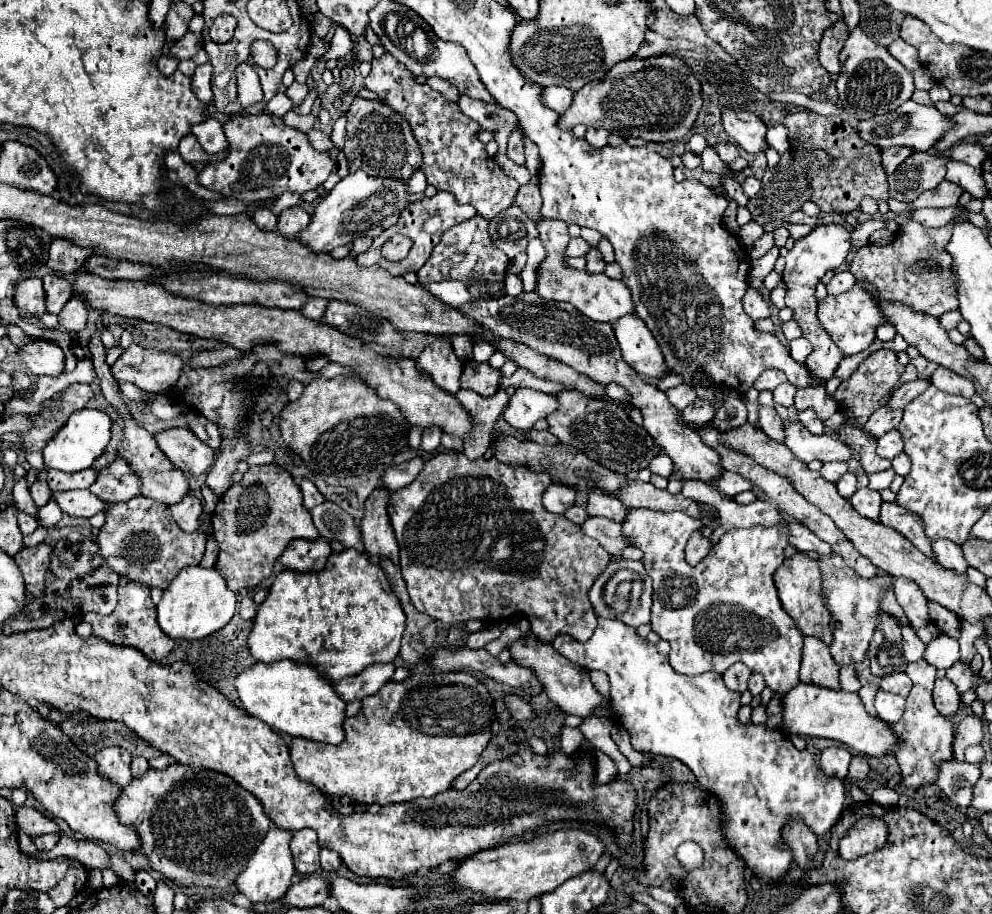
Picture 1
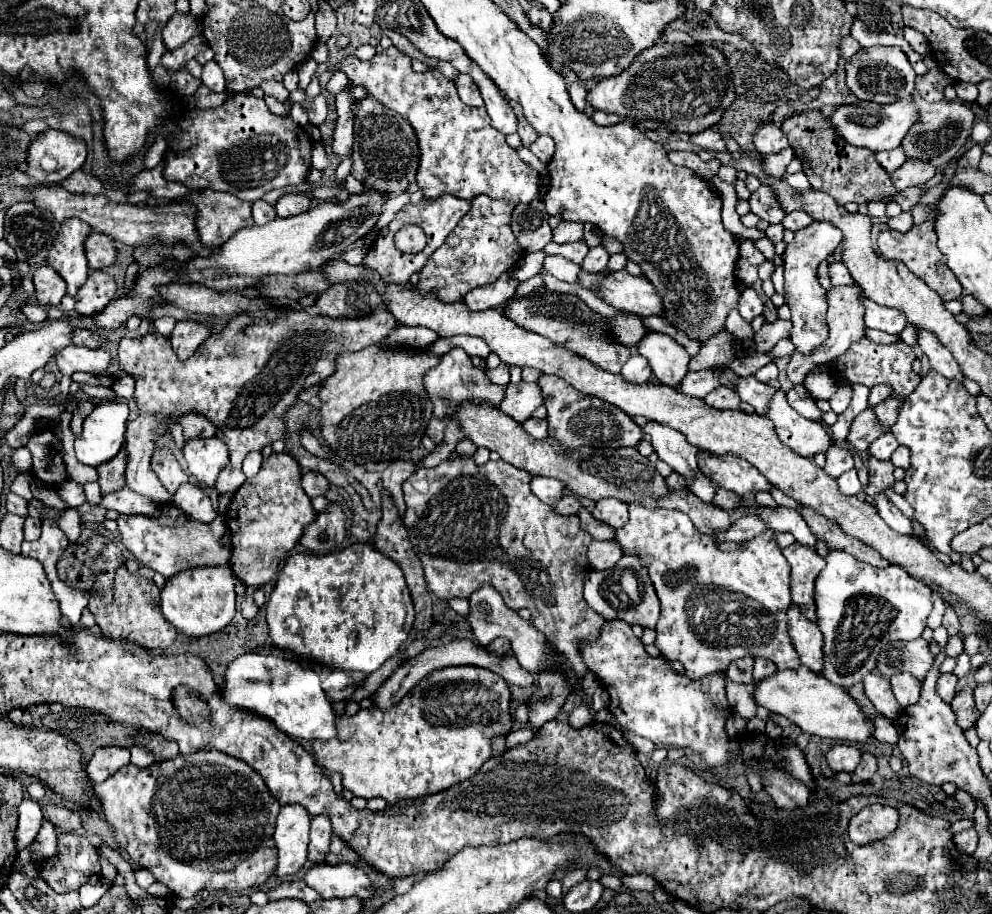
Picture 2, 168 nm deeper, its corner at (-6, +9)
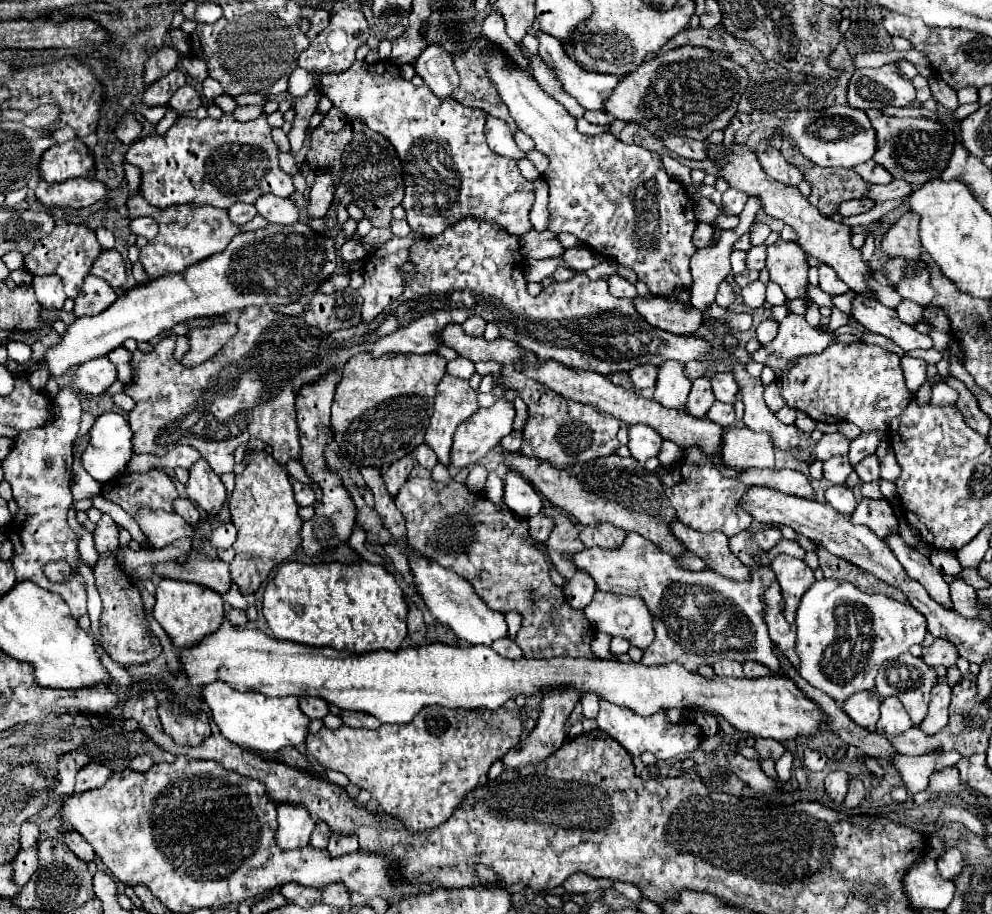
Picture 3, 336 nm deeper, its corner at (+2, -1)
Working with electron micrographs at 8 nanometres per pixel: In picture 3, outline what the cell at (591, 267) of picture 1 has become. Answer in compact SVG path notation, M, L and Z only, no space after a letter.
M602 261L602 263L598 263L596 267L592 267L592 269L586 271L586 275L588 275L590 279L608 279L608 277L612 277L612 275L616 275L616 273L618 273L618 271L616 271L614 261Z

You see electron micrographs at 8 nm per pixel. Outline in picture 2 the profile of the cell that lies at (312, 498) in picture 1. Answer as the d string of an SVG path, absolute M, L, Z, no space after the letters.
M306 471L302 477L302 487L308 493L308 497L318 497L324 495L330 489L330 483L326 481L326 477L318 471Z

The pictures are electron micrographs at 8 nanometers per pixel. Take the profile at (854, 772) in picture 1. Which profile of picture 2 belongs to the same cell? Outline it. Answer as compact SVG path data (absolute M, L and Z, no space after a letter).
M864 753L864 755L862 755L860 765L858 765L858 767L856 767L856 771L854 771L854 777L856 777L856 779L862 779L862 781L868 781L868 779L872 779L872 777L874 777L876 767L878 767L876 757L874 757L872 753Z

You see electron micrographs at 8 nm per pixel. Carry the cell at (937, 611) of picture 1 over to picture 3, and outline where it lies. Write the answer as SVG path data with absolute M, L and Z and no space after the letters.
M936 639L930 647L922 649L922 659L930 667L938 667L938 665L952 667L952 665L956 665L958 653L956 653L956 647L950 641Z

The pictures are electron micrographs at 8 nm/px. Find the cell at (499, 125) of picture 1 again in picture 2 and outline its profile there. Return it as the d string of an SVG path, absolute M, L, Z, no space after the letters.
M458 75L458 79L454 81L454 85L456 85L456 89L458 89L460 99L462 99L466 105L470 105L470 107L480 107L480 105L482 105L482 95L480 95L480 91L478 91L478 87L476 87L476 83L472 81L470 75Z

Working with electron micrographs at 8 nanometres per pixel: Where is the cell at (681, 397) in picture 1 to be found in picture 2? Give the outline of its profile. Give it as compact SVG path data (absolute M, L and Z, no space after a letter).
M696 371L696 373L688 373L686 379L682 379L682 383L678 385L678 389L690 397L698 397L702 399L704 395L708 395L712 389L718 387L718 381L714 377L714 373L708 371Z

